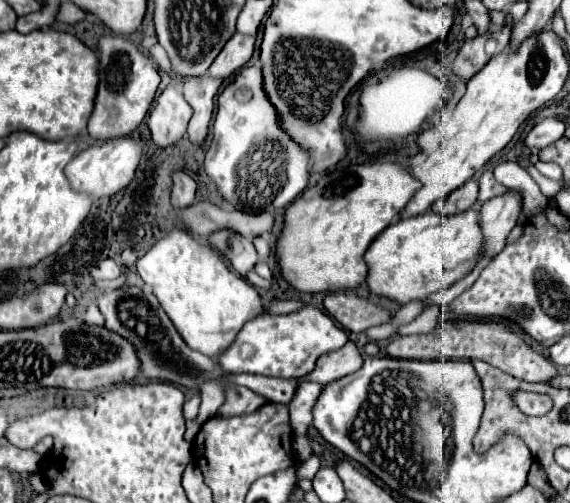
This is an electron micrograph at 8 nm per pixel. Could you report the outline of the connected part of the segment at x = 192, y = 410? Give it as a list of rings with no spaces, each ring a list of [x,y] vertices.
[[[196,392],[186,404],[184,404],[184,418],[192,418],[192,416],[198,416],[198,408],[200,408],[200,394]]]

